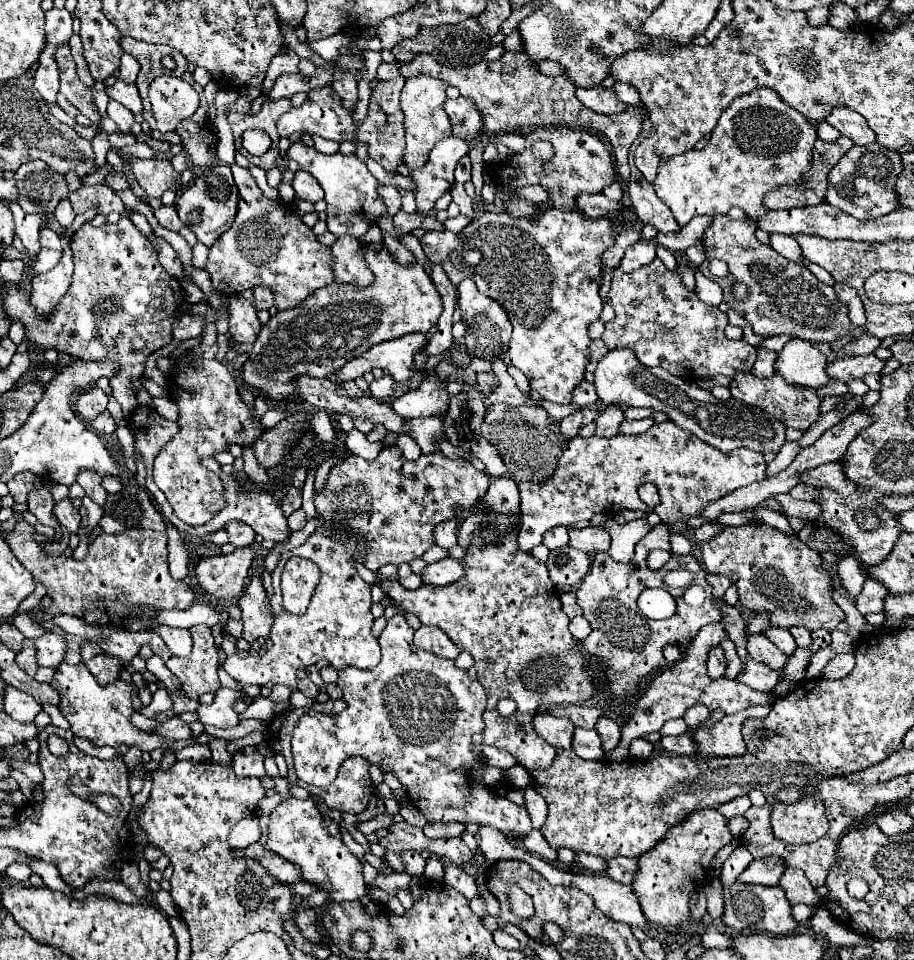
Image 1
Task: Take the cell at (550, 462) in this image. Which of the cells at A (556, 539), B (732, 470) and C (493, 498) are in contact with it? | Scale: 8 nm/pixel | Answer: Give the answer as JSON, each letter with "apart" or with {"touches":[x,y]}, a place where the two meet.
{"A":"apart","B":{"touches":[553,472]},"C":{"touches":[512,479]}}

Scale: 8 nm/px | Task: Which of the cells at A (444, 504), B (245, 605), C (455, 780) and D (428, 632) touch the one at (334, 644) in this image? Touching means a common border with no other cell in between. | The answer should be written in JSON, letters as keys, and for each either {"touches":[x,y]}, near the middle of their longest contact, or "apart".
{"A":{"touches":[328,530]},"B":{"touches":[271,615]},"C":{"touches":[363,668]},"D":"apart"}

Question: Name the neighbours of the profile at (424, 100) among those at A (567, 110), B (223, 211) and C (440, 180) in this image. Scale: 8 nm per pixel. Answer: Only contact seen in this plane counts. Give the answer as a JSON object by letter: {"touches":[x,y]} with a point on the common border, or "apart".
{"A":{"touches":[429,75]},"B":"apart","C":{"touches":[430,151]}}

